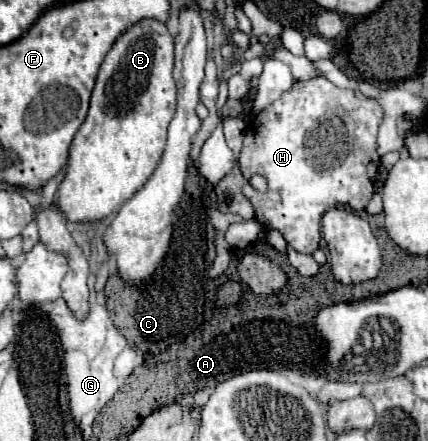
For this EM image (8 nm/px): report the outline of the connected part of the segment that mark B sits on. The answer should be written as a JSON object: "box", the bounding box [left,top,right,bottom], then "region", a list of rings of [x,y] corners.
{"box":[55,19,177,223],"region":[[[147,19],[137,23],[133,29],[125,31],[107,53],[97,83],[91,95],[91,105],[87,119],[75,133],[67,163],[65,177],[55,193],[55,207],[71,223],[93,223],[101,221],[111,211],[117,211],[135,191],[153,175],[167,141],[167,127],[175,115],[177,105],[177,87],[173,81],[173,39],[167,27],[159,21]]]}

